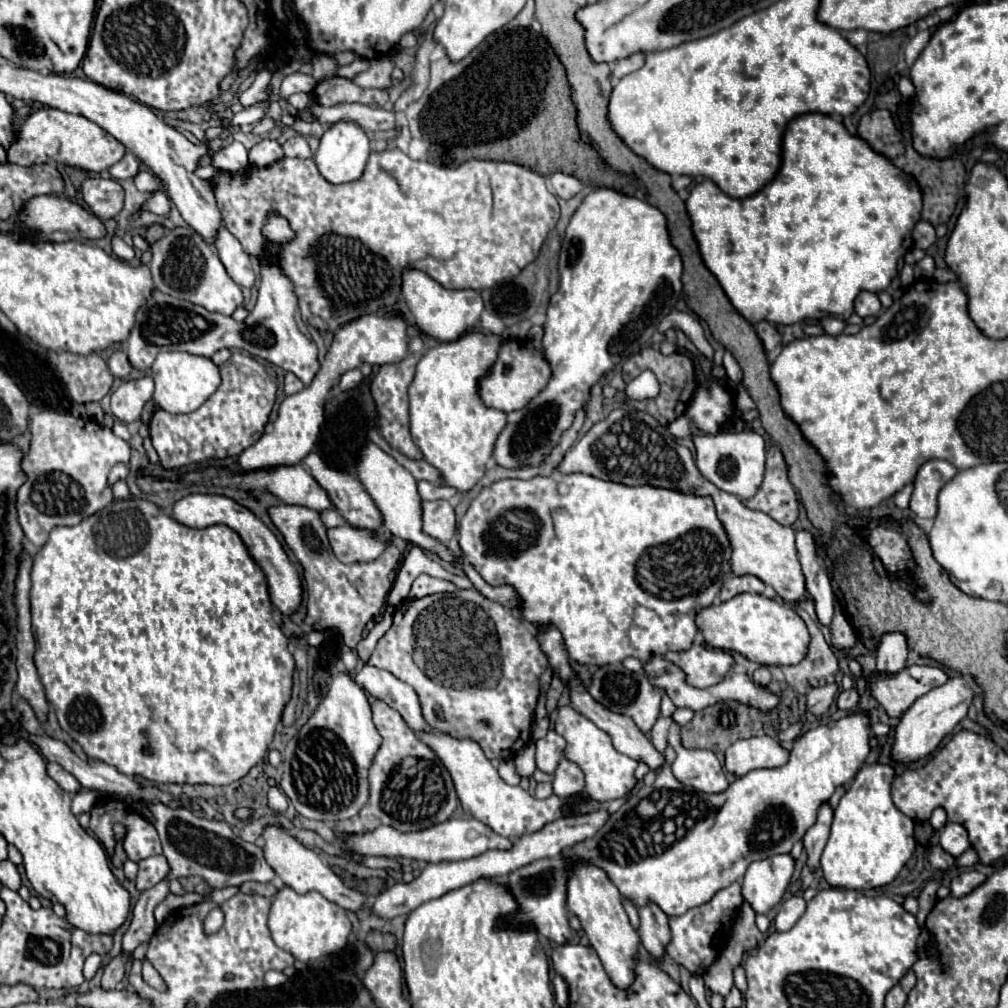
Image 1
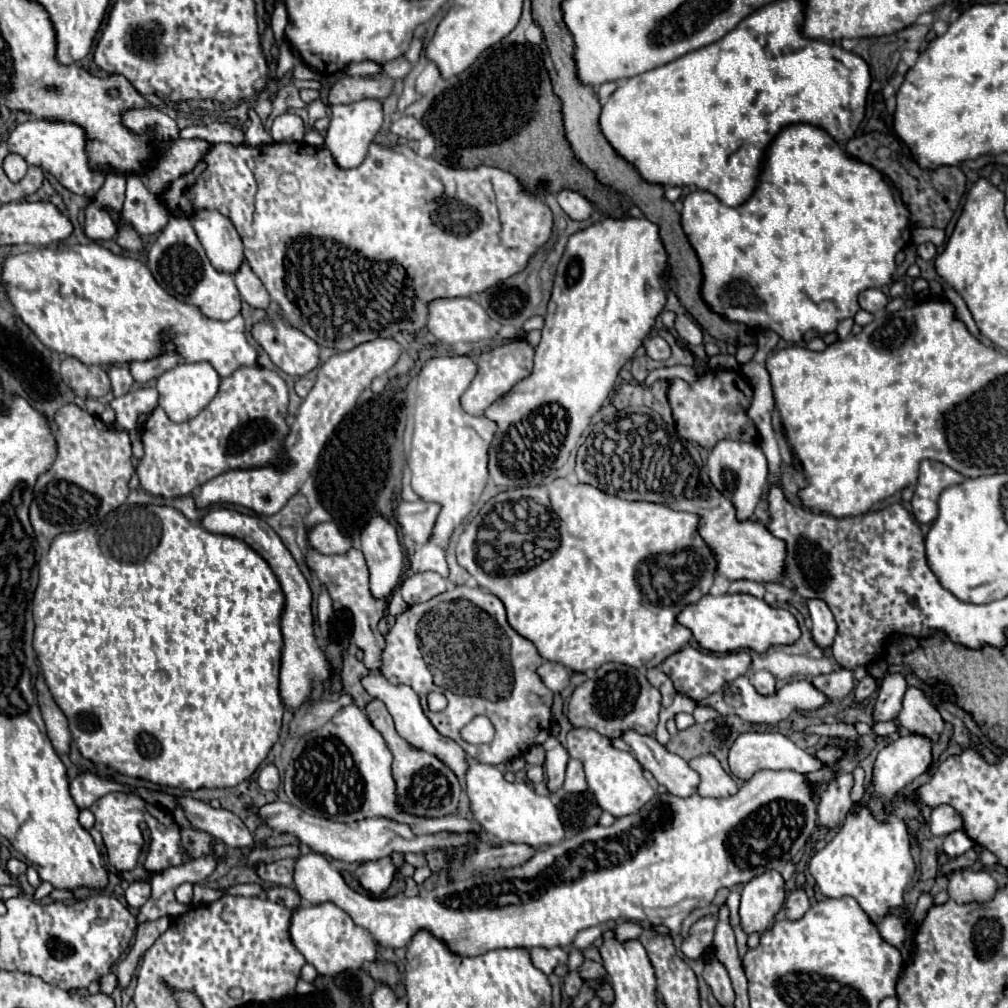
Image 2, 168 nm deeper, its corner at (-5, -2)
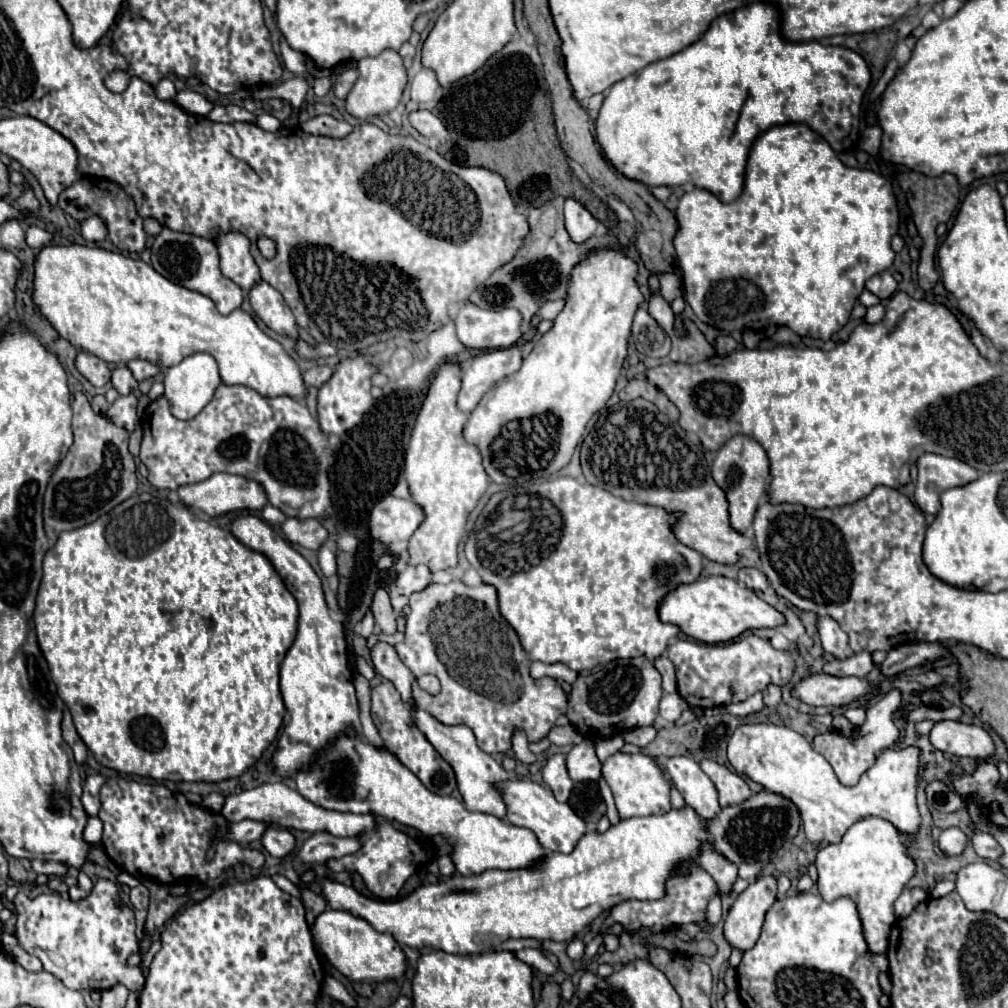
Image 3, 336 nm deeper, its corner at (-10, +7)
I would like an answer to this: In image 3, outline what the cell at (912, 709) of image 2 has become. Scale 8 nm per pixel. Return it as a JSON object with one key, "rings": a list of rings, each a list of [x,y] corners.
{"rings":[[[959,720],[935,722],[929,740],[937,750],[943,750],[945,754],[969,756],[975,760],[985,760],[995,750],[987,730],[983,730],[981,726],[963,724]]]}

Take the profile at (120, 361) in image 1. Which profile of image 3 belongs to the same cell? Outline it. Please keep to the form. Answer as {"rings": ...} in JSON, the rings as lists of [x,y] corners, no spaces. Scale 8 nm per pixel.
{"rings":[[[121,366],[121,368],[115,368],[113,370],[113,378],[111,378],[111,384],[113,388],[123,396],[123,394],[131,394],[135,388],[137,388],[137,380],[133,378],[131,370],[127,366]]]}

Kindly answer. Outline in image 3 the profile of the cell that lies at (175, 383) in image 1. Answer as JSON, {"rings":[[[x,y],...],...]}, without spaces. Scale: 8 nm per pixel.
{"rings":[[[199,352],[199,354],[187,356],[183,362],[175,366],[169,366],[165,370],[163,384],[165,384],[165,398],[169,400],[169,406],[171,406],[171,414],[179,420],[189,420],[209,404],[215,388],[221,384],[221,378],[219,378],[219,368],[215,358],[211,354]]]}

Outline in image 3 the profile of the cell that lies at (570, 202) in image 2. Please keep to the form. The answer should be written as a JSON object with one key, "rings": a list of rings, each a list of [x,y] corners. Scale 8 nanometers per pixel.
{"rings":[[[575,198],[565,200],[565,226],[575,242],[585,242],[597,232],[597,220]]]}

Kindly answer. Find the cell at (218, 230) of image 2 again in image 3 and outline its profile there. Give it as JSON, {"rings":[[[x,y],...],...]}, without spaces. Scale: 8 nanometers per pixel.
{"rings":[[[227,232],[219,236],[217,250],[221,258],[221,272],[243,290],[249,290],[261,278],[259,268],[249,252],[249,240],[241,232]]]}

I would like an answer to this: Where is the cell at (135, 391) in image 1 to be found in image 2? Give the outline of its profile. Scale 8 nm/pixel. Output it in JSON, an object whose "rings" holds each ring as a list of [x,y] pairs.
{"rings":[[[142,387],[136,391],[126,393],[126,397],[116,397],[112,399],[112,409],[116,413],[116,423],[126,431],[126,433],[136,433],[138,431],[138,415],[140,413],[152,413],[158,405],[158,391],[154,387]]]}

